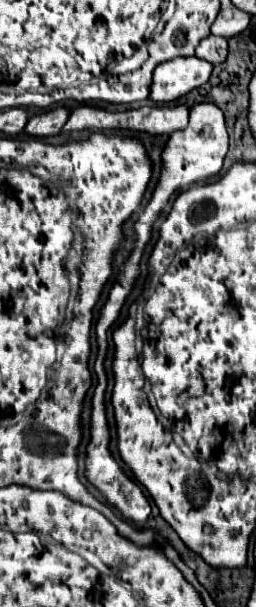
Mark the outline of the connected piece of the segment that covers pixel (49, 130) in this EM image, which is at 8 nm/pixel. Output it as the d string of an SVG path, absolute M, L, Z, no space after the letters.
M55 107L51 111L35 113L31 115L23 131L31 137L53 137L61 131L63 123L67 121L67 115L69 115L67 107Z

